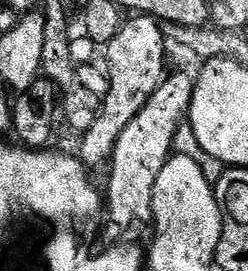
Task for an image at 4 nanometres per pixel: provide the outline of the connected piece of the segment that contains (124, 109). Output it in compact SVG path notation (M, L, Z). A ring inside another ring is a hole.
M133 16L121 24L117 35L106 46L108 67L106 74L109 81L109 93L105 97L104 106L98 115L97 122L79 138L80 162L89 170L96 171L99 165L107 166L112 159L112 152L129 123L146 107L146 103L162 87L168 65L164 62L164 45L166 33L161 22L154 17ZM132 20L132 21L128 21Z

